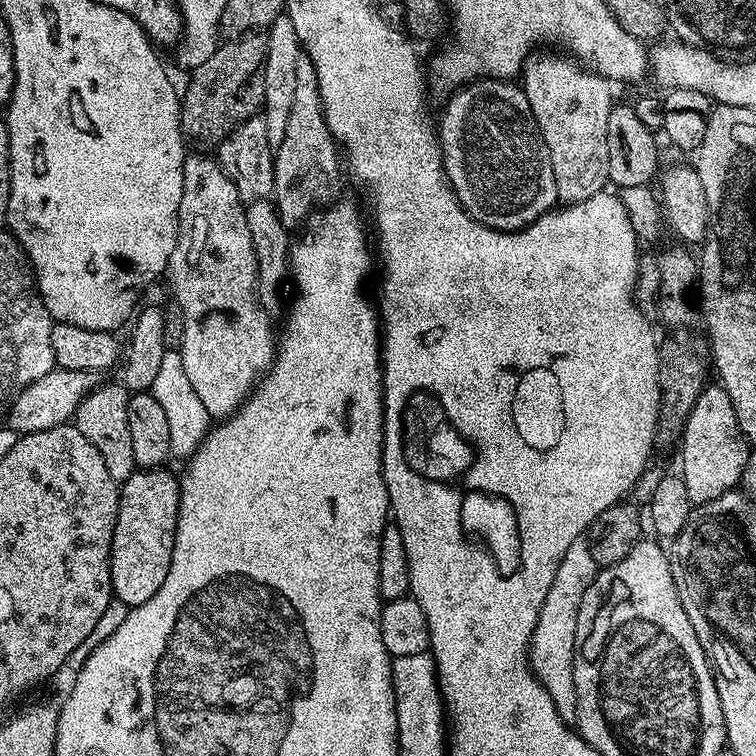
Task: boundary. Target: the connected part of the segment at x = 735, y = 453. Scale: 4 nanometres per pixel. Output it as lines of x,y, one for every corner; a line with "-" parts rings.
712,383
700,391
700,397
694,402
684,423
684,431
678,440
678,445
680,444
678,472
684,479
690,502
694,506
714,502
714,498
733,491
744,479
744,471
750,455
749,441
745,440
744,435
738,430
738,418
734,418
734,405
730,402
730,394
726,394
726,390
719,383

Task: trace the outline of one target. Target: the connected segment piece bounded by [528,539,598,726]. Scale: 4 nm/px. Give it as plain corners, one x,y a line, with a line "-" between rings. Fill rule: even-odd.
583,539
576,540
570,550
566,550
566,558
558,566
558,574
554,574
554,586
550,586
550,594
546,594
546,602
542,604
542,614
538,616
538,626
534,628
532,644
528,647
528,662
532,673
540,679
540,684
554,698
554,706
565,724
576,723
578,698
574,690
574,674
572,663
576,653
576,627
578,626
578,606
582,606
582,594
594,582
598,566
590,554
587,543

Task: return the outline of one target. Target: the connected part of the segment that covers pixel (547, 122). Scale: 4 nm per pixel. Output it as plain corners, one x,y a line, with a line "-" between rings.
529,55
522,69
522,87
530,102
532,117
540,129
556,179
556,199
561,205
577,204
594,194
605,191
608,179
608,135
606,126
614,107
613,85
599,72
589,70
571,55
536,56

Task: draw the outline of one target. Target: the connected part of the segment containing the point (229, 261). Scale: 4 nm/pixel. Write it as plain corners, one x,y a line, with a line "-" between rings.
189,155
184,161
184,193
182,202
178,210
178,230
176,231
176,245
174,254
170,254
166,280
172,283
171,299
182,306
182,317
185,318
185,333
182,337
182,344
178,351
181,354
183,369
186,372
186,378
190,378
190,383
198,394
199,401
205,406
212,418
227,418
234,412
239,412
240,407
244,405
252,389
256,387
258,381
272,367
274,359
274,328
270,314
262,306
260,295
256,293
256,259
254,258
254,242
250,242
250,229
246,226
246,214
244,213
245,205
242,203
240,196
237,194
234,182
224,171
220,169
219,163
208,156

